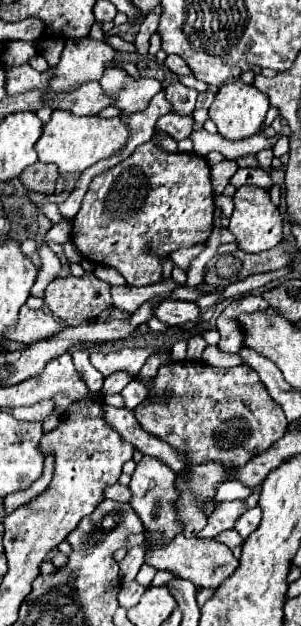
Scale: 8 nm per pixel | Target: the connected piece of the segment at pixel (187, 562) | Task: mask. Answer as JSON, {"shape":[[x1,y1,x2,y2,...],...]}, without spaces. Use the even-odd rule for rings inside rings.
{"shape":[[142,530,140,534,126,536,124,548,130,550,134,546,144,548,144,552,146,552,144,562,146,564,150,564,158,570,170,570,178,578,186,578,186,580,190,580,190,582,194,582,196,586,202,586,202,588,218,588,238,568,238,560,234,558,232,550,226,544,220,544,220,542,214,542,214,540,204,540,204,538,186,538,184,532,178,532,168,542,154,542,152,532]]}

